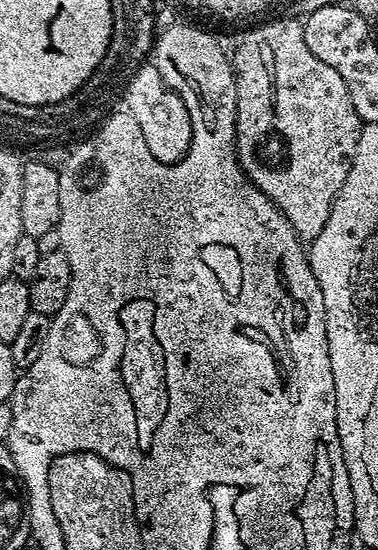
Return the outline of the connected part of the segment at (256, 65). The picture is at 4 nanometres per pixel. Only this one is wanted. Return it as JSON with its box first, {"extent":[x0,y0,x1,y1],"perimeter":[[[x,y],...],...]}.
{"extent":[233,18,361,242],"perimeter":[[[284,18],[285,20],[275,20],[272,24],[263,24],[260,28],[255,28],[239,44],[235,56],[233,52],[233,71],[235,74],[235,155],[239,157],[239,166],[243,169],[243,175],[254,184],[255,189],[261,194],[265,194],[268,200],[282,212],[284,219],[295,231],[296,237],[300,241],[310,242],[318,235],[328,231],[329,214],[337,204],[339,191],[347,183],[347,175],[351,169],[351,163],[355,160],[355,151],[359,145],[359,133],[361,131],[361,121],[359,115],[353,110],[353,102],[349,98],[347,84],[333,70],[333,66],[325,66],[309,46],[305,46],[305,34],[303,25],[298,19]]]}

